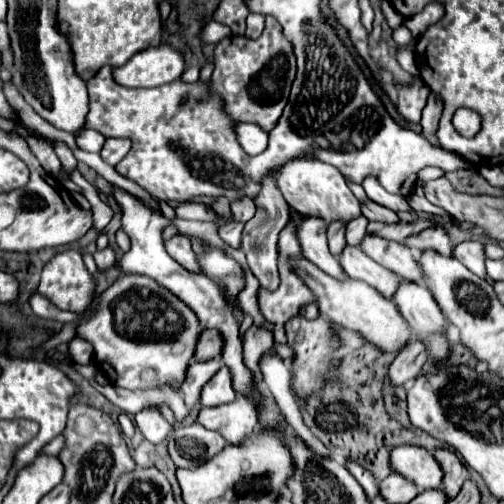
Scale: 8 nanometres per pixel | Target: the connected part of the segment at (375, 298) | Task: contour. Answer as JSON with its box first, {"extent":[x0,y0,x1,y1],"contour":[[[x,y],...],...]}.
{"extent":[294,256,408,352],"contour":[[[302,256],[300,260],[294,260],[294,272],[298,272],[298,276],[306,280],[306,286],[310,288],[310,292],[314,292],[320,314],[328,316],[332,322],[344,328],[350,328],[350,330],[358,330],[360,334],[364,334],[368,342],[372,342],[384,352],[398,352],[408,342],[408,324],[406,320],[402,320],[394,302],[386,300],[382,294],[378,294],[368,284],[350,280],[350,278],[334,280],[330,274],[322,272],[316,264],[310,264],[310,260]]]}

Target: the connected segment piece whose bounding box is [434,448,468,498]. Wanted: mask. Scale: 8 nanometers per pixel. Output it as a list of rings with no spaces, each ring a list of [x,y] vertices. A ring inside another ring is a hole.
[[[446,448],[434,450],[434,458],[438,460],[438,464],[444,470],[444,480],[442,480],[444,482],[444,492],[448,494],[448,498],[454,498],[460,492],[464,480],[468,478],[468,470],[460,462],[460,458]]]

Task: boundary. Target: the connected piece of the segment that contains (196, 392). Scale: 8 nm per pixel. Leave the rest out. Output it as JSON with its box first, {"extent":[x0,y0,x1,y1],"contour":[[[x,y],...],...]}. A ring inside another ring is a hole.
{"extent":[182,360,220,408],"contour":[[[194,360],[188,368],[188,374],[186,374],[186,380],[182,384],[182,392],[184,392],[184,400],[186,400],[186,406],[192,408],[198,404],[200,400],[200,392],[202,392],[202,386],[220,370],[220,360],[206,360],[206,362],[200,362],[200,360]]]}

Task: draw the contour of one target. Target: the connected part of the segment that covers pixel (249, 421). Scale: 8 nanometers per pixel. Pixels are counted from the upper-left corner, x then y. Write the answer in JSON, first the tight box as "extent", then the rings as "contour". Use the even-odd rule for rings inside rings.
{"extent":[198,396,258,444],"contour":[[[236,396],[236,400],[230,404],[202,408],[198,422],[220,432],[228,444],[238,444],[242,438],[254,432],[258,426],[258,416],[254,416],[254,404],[250,404],[246,396]]]}

